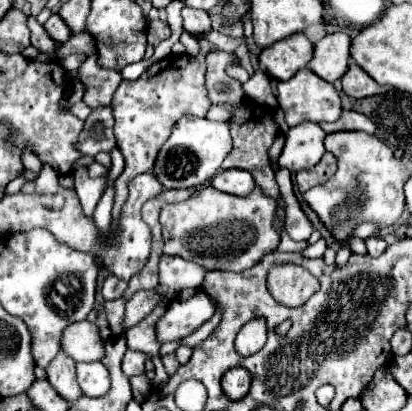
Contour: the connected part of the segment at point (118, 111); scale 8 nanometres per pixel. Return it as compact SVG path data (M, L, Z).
M200 36L198 42L200 42L198 56L170 54L164 60L152 64L138 80L122 80L118 90L114 92L114 100L112 100L114 118L116 118L114 136L118 142L118 150L124 154L126 160L126 168L118 178L118 186L116 186L116 204L112 210L114 220L118 218L118 208L122 208L122 200L126 200L128 182L134 176L148 172L152 168L156 154L160 152L162 144L168 140L174 124L188 114L204 118L212 106L204 80L206 56L218 48L212 42L208 42L204 36Z

